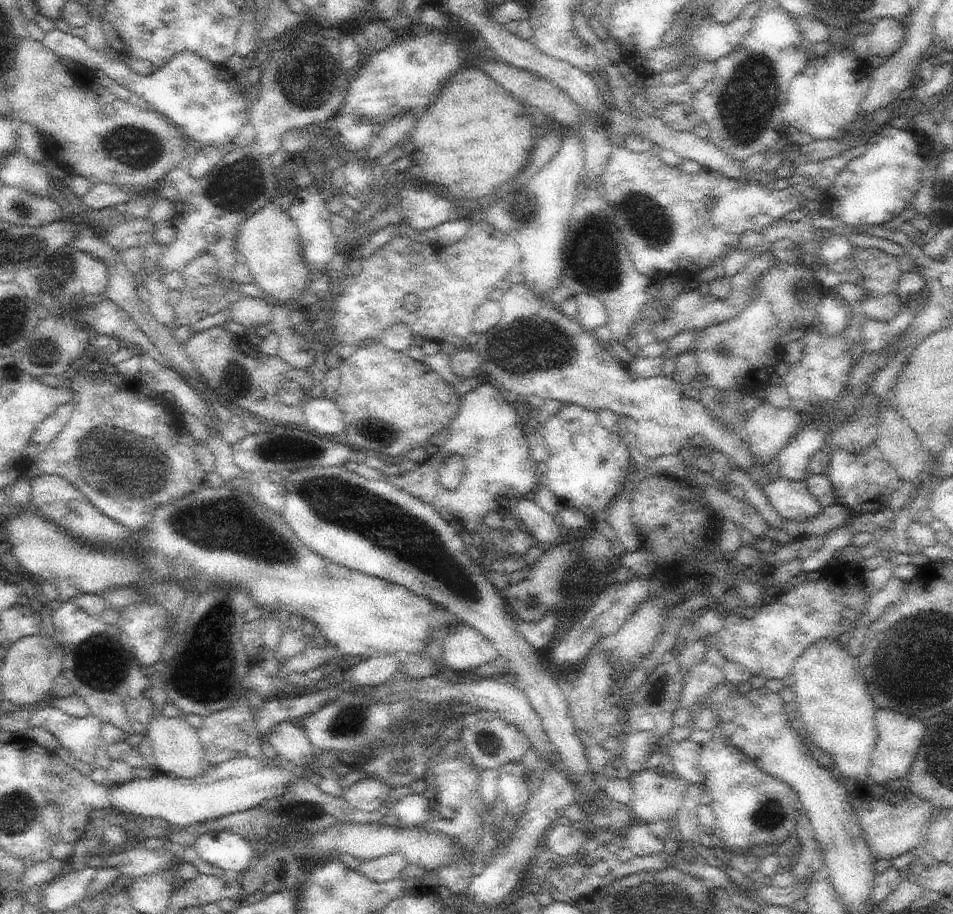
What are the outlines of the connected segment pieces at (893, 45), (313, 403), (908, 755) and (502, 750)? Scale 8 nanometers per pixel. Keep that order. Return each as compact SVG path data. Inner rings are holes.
M880 17L868 31L871 54L887 59L897 53L907 39L907 29L890 17Z
M325 395L311 398L305 404L304 416L310 432L335 439L340 439L344 434L344 413L338 408L335 399Z
M889 708L877 710L876 726L879 737L871 758L869 775L879 785L882 785L890 780L900 780L910 772L918 748L922 744L922 738L926 734L926 726L916 716L906 716Z
M491 715L487 719L473 720L465 724L461 730L462 740L466 742L466 750L478 768L500 768L502 765L518 762L530 750L532 743L526 735L516 726L510 724L500 716Z

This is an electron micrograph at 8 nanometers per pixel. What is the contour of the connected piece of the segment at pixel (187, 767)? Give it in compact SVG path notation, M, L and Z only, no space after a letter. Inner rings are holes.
M155 712L147 725L145 737L152 742L156 771L191 779L203 775L208 769L216 766L207 759L207 752L198 736L197 729L188 724L185 716L166 717L164 714L156 715Z

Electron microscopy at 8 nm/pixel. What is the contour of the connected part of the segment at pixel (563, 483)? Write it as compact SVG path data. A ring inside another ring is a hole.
M563 403L563 407L538 427L542 438L549 448L549 457L545 462L547 472L543 478L549 490L565 505L578 508L584 514L602 515L614 504L625 482L631 476L632 458L629 448L618 433L612 433L600 423L597 412L588 410L576 403Z

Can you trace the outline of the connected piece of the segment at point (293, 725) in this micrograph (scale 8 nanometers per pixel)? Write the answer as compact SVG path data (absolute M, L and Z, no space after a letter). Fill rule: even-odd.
M299 721L277 724L267 736L267 741L278 755L294 764L308 766L316 758L317 750Z

